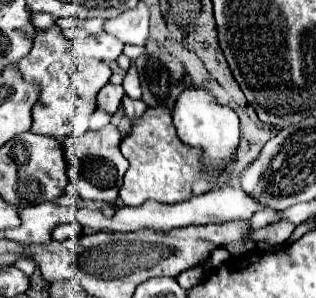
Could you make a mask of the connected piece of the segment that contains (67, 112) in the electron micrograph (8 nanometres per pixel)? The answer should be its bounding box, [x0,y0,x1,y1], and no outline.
[16,25,112,139]

